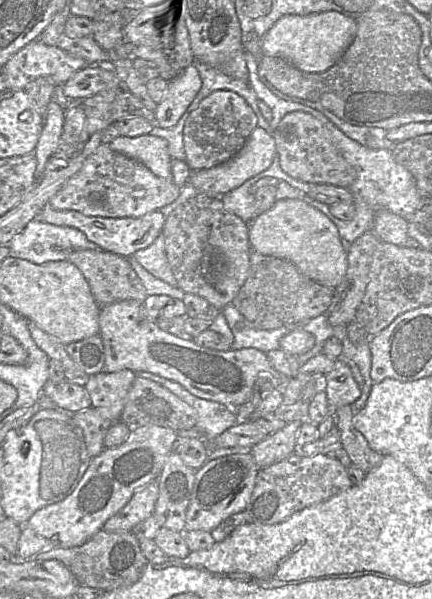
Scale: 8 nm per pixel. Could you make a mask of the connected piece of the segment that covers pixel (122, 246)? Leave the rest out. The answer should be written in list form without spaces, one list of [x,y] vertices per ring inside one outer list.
[[[45,206],[36,217],[37,220],[45,223],[78,229],[101,250],[124,258],[129,258],[137,251],[149,247],[161,234],[166,222],[165,218],[160,211],[153,211],[140,217],[87,217],[78,212],[56,211],[49,206]]]

